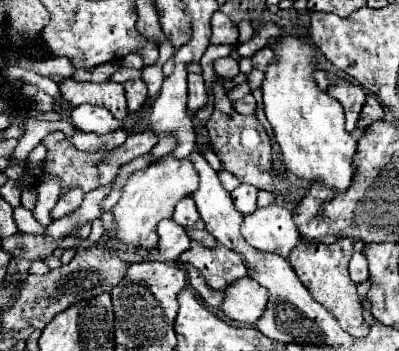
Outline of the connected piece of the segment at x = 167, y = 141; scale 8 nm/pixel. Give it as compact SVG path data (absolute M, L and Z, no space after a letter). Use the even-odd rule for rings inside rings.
M161 136L161 138L159 138L159 142L151 148L151 152L149 152L149 154L151 154L153 158L159 158L159 156L169 154L175 146L177 146L177 140L175 140L173 136Z

